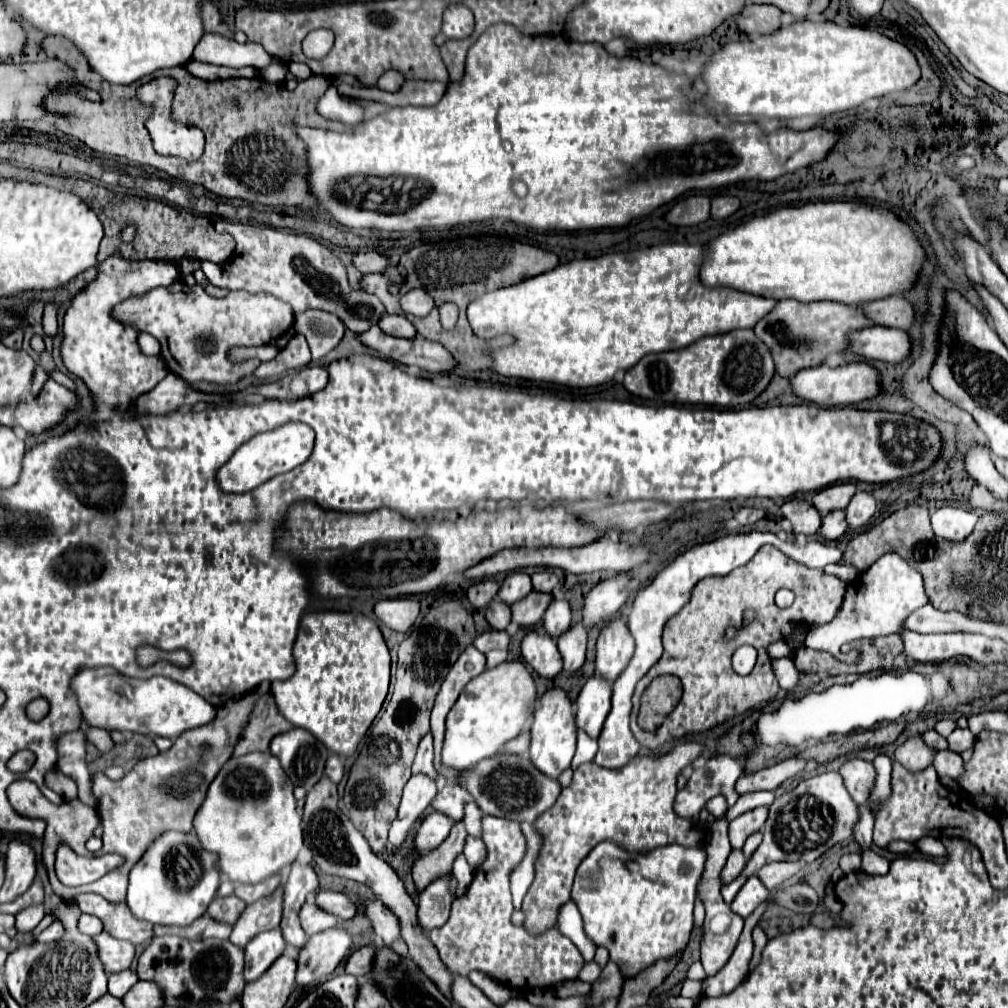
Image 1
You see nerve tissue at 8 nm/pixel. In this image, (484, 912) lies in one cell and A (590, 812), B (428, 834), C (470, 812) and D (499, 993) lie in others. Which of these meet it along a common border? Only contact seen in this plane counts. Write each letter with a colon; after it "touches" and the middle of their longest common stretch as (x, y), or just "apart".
A: touches (536, 934)
B: apart
C: touches (480, 825)
D: touches (491, 977)

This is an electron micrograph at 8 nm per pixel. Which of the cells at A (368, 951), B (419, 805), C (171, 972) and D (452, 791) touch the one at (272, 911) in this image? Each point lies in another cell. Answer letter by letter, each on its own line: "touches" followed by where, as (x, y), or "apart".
A: apart
B: apart
C: touches (235, 944)
D: apart

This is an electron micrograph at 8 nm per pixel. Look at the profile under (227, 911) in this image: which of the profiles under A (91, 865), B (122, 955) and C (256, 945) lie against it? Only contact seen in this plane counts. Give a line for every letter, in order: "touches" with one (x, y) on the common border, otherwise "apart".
A: apart
B: apart
C: apart

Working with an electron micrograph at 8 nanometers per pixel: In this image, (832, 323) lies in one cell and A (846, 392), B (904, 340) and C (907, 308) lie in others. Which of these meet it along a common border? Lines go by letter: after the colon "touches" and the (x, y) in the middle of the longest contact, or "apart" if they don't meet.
A: touches (807, 367)
B: touches (856, 331)
C: touches (867, 315)

